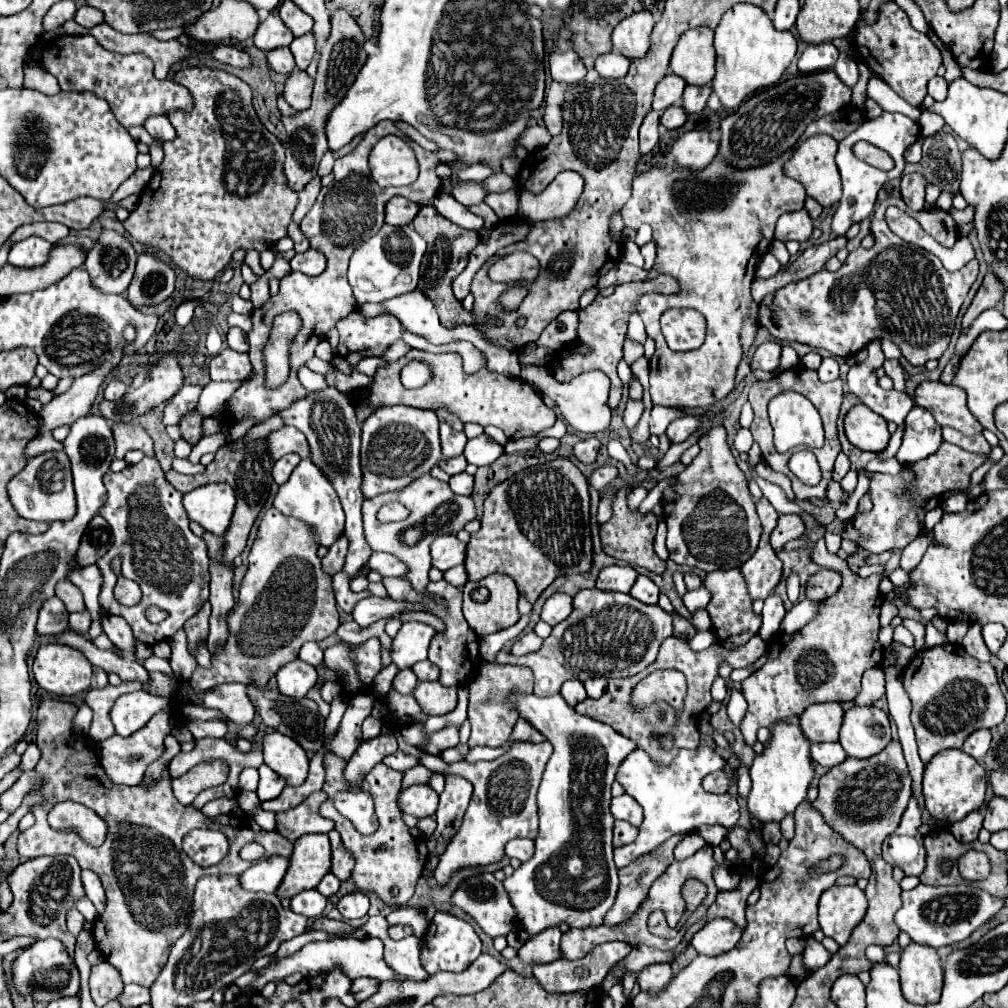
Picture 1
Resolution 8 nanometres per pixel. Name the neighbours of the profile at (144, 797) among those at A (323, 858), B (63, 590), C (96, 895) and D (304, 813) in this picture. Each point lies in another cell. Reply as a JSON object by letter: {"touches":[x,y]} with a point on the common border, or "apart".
{"A":{"touches":[292,850]},"B":"apart","C":{"touches":[102,887]},"D":{"touches":[283,836]}}

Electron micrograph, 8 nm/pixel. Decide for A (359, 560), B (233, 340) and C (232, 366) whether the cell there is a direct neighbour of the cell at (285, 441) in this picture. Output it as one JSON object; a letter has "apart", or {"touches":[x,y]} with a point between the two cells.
{"A":{"touches":[303,434]},"B":"apart","C":"apart"}

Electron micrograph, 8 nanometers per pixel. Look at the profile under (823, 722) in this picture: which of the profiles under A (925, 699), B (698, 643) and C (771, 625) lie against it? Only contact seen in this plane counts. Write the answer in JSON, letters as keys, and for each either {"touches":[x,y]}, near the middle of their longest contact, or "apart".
{"A":"apart","B":"apart","C":"apart"}

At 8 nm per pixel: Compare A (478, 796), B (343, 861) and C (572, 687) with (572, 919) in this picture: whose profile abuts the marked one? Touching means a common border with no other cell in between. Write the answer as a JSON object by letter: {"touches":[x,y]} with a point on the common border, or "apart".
{"A":{"touches":[539,785]},"B":"apart","C":{"touches":[565,701]}}

